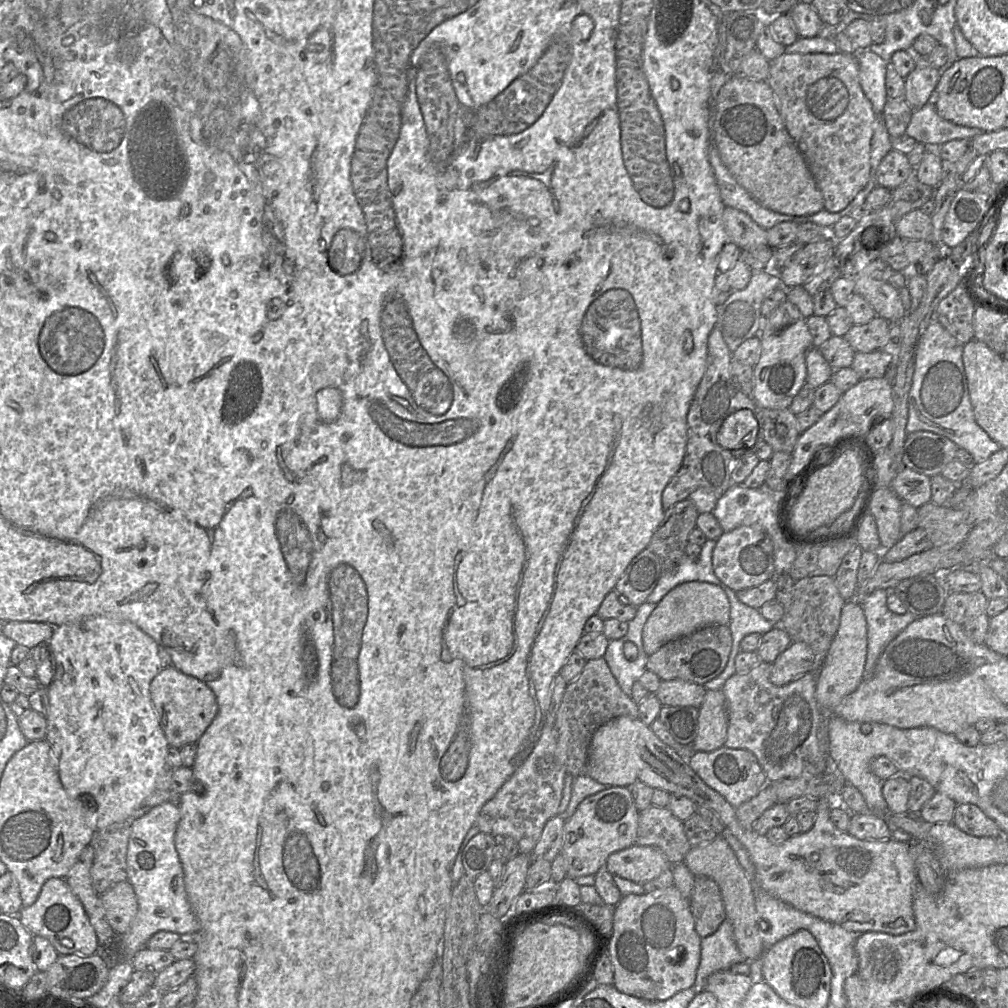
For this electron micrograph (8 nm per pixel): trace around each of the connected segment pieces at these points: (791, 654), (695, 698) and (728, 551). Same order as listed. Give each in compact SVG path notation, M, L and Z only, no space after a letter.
M792 642L771 664L769 679L783 686L812 671L813 652L803 642Z
M661 680L656 696L664 706L692 706L699 708L705 697L705 687L683 680Z
M742 525L724 532L713 550L712 565L716 576L735 592L756 587L775 573L772 541L759 525Z

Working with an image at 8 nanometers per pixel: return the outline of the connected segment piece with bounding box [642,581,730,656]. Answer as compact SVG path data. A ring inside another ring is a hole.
M701 581L685 582L669 591L649 615L642 630L643 648L650 656L672 640L708 626L728 625L729 622L730 603L721 587Z

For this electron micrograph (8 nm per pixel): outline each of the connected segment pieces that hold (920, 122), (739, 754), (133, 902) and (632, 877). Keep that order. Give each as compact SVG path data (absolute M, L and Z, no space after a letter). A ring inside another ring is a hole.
M927 102L921 109L913 111L911 120L906 129L906 135L913 138L915 141L925 145L942 145L951 140L969 139L985 133L978 128L969 128L959 126L941 118L935 108L935 105Z
M722 747L711 751L694 752L689 759L690 768L713 790L722 795L735 809L755 797L770 783L756 757L743 749Z
M129 881L115 884L100 896L105 916L116 934L126 933L138 912L138 900Z
M632 845L610 854L604 868L612 875L642 885L671 867L664 853L654 846Z

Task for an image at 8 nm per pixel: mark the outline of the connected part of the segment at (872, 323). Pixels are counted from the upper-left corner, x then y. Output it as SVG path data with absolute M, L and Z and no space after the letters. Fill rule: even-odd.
M876 315L866 324L852 325L843 337L856 352L872 352L885 344L890 326L890 321Z

